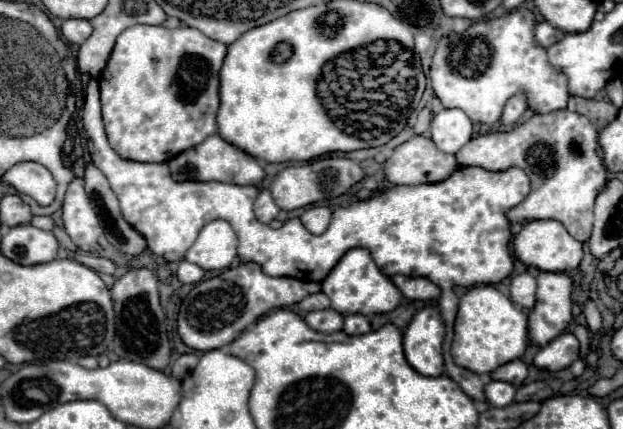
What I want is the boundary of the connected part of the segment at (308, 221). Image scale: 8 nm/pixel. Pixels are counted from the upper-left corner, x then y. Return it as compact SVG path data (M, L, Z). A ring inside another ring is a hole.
M313 206L307 208L301 214L301 222L303 226L311 232L311 234L323 234L331 222L331 210L325 206Z

